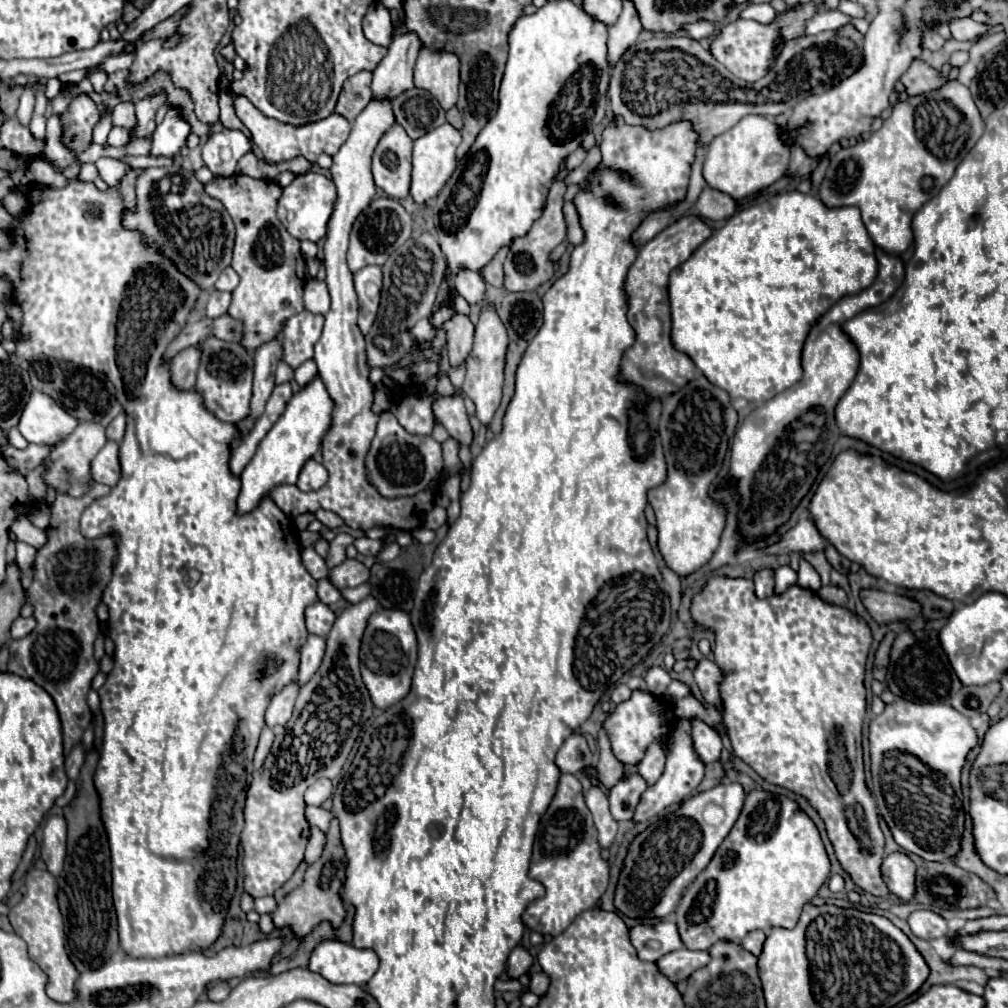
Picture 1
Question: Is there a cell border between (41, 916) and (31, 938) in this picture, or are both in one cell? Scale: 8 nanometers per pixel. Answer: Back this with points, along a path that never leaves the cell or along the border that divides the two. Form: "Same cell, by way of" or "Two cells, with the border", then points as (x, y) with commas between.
Same cell, by way of (37, 928)

